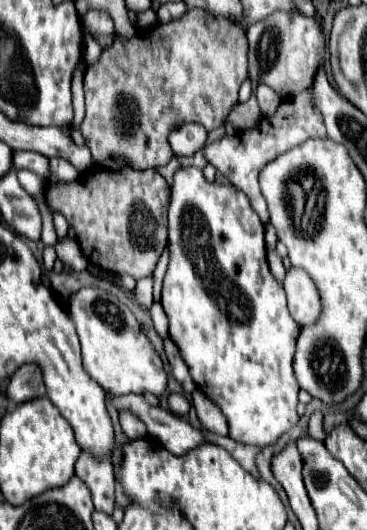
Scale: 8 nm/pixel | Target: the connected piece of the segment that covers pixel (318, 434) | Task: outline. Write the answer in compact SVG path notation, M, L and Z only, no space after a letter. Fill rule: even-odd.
M313 413L309 420L309 433L314 439L323 441L326 437L326 433L323 428L323 413Z

